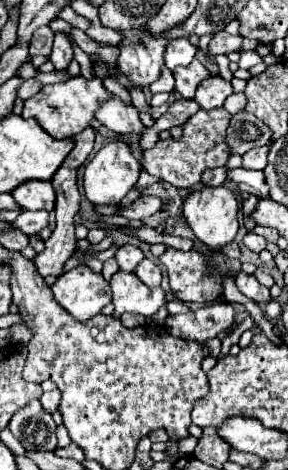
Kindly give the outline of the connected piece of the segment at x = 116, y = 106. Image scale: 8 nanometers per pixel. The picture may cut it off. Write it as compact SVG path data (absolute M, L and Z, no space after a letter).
M113 97L107 103L101 103L99 111L95 113L95 119L99 119L107 129L115 131L117 135L143 133L145 129L145 125L139 119L139 111L135 111L133 105L123 103L119 97Z

